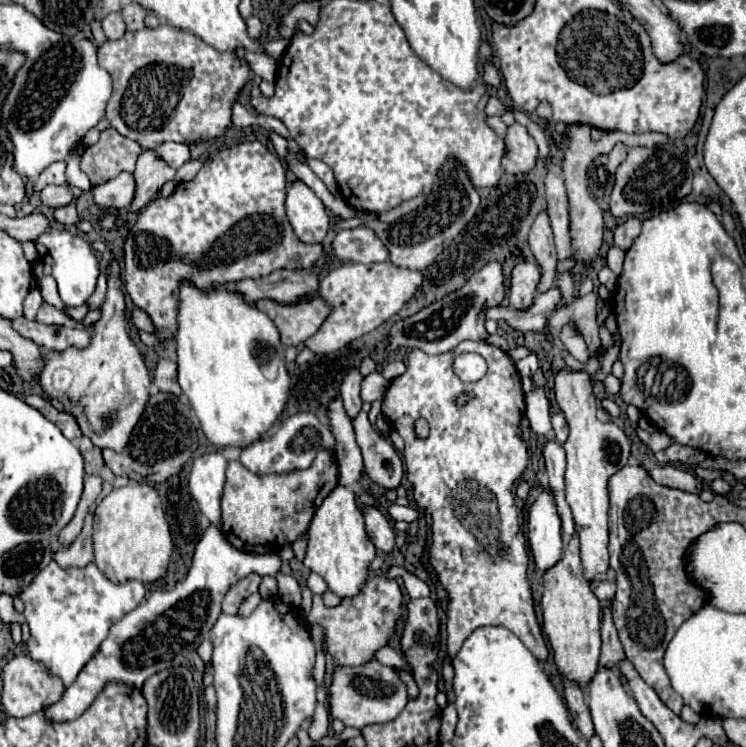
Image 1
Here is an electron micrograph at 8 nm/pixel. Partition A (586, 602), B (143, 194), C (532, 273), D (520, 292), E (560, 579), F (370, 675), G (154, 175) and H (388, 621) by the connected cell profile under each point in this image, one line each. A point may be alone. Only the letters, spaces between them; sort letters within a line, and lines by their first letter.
A E
B G
C D
F
H

